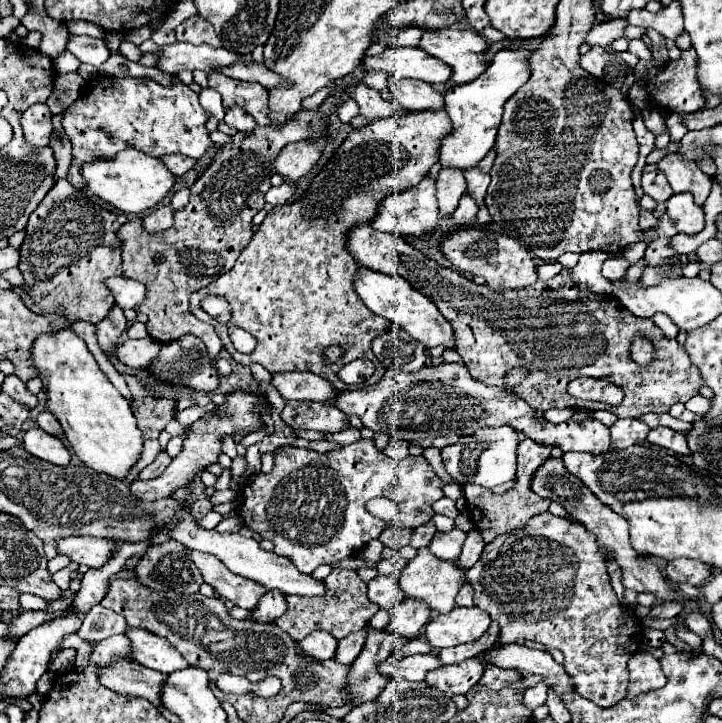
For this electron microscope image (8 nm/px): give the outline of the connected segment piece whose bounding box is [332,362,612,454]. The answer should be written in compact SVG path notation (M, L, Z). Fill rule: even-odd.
M464 364L424 366L414 374L402 370L386 370L384 378L372 386L364 386L354 392L340 392L332 404L346 414L358 414L362 424L374 432L386 432L392 440L408 440L422 448L442 446L440 440L460 434L472 434L480 426L502 426L510 424L520 434L548 446L560 446L562 452L590 452L604 454L610 452L612 440L608 428L596 420L586 418L582 422L550 424L538 420L534 410L520 398L516 398L512 388L488 388L476 382Z

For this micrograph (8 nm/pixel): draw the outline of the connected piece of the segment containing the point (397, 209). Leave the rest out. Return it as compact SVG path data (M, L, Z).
M424 178L418 186L392 194L386 200L380 202L378 208L378 216L374 218L372 226L380 232L392 232L392 234L400 234L408 240L430 240L436 226L438 226L438 206L436 206L436 198L434 198L434 180Z

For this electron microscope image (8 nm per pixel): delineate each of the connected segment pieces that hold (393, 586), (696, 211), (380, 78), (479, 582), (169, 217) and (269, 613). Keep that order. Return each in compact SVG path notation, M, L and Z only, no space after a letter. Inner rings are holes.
M390 574L390 576L376 576L368 582L368 598L378 604L384 610L390 610L392 606L400 604L404 600L404 592L400 588L400 580Z
M688 192L674 194L666 204L666 214L678 232L698 234L704 228L704 212Z
M366 72L363 73L363 83L379 92L387 87L387 75L385 72Z
M544 512L530 518L526 526L500 534L490 544L486 544L480 562L466 570L466 580L474 588L474 604L490 614L494 622L500 624L500 642L508 644L518 638L534 640L546 648L558 648L566 662L566 672L574 678L576 686L586 686L586 698L598 706L614 706L626 698L628 668L626 662L632 654L640 650L642 630L624 628L624 610L610 586L610 576L606 572L606 558L600 554L596 540L582 524L570 522L568 518Z
M162 204L160 208L156 208L148 216L144 216L142 224L144 224L144 228L148 232L160 232L160 230L170 228L172 220L174 220L174 208L172 208L172 204Z
M268 590L260 598L260 604L256 604L248 612L246 620L254 620L254 622L274 622L284 612L286 612L286 596L280 594L280 590Z

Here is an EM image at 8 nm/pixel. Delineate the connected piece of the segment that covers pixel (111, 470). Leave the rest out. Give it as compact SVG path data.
M62 328L50 334L40 334L40 338L32 344L30 354L46 390L48 410L62 424L72 450L92 470L124 480L128 470L140 458L142 432L136 426L128 400L100 370L86 342L76 336L74 330Z

